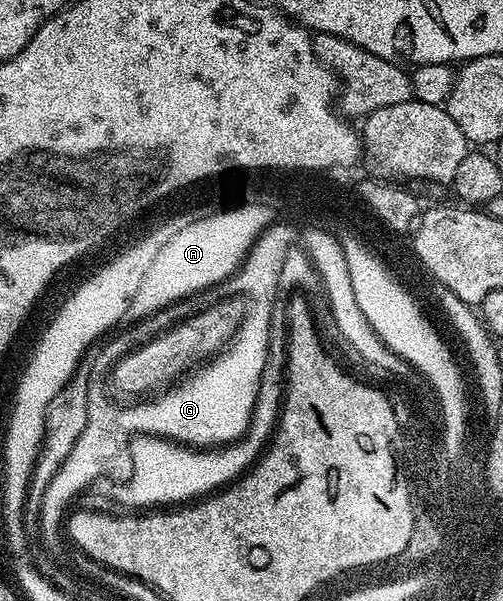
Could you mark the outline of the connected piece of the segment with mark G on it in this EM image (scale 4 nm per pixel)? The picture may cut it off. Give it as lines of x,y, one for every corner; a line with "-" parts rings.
269,316
245,321
244,331
237,336
236,345
227,358
206,363
206,369
184,377
173,394
157,404
141,406
129,412
153,412
153,436
176,440
185,436
190,446
224,446
229,436
237,436
245,428
245,416
249,416
249,404
253,404
253,388
257,388
257,372
261,372
261,360
265,360
265,323

